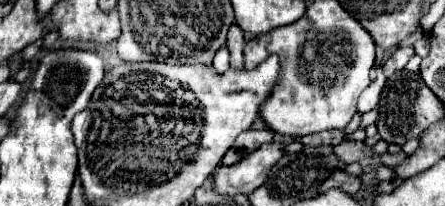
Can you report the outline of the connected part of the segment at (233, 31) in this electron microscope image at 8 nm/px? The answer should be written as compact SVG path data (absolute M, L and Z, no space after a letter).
M234 23L228 29L228 49L230 49L230 65L232 67L242 67L244 59L242 59L242 49L244 49L244 31Z

